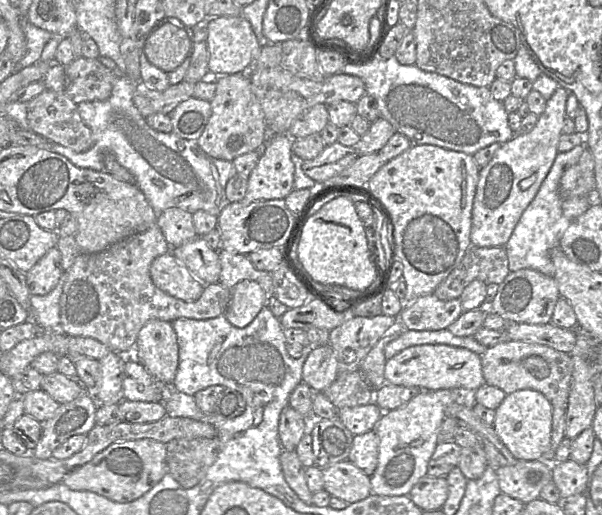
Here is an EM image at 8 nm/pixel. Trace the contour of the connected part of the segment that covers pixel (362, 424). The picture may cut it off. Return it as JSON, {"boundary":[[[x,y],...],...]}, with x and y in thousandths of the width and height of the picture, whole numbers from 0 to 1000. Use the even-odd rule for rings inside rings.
{"boundary":[[[621,779],[601,788],[573,790],[560,796],[560,808],[586,845],[621,835],[636,804],[633,792]]]}

